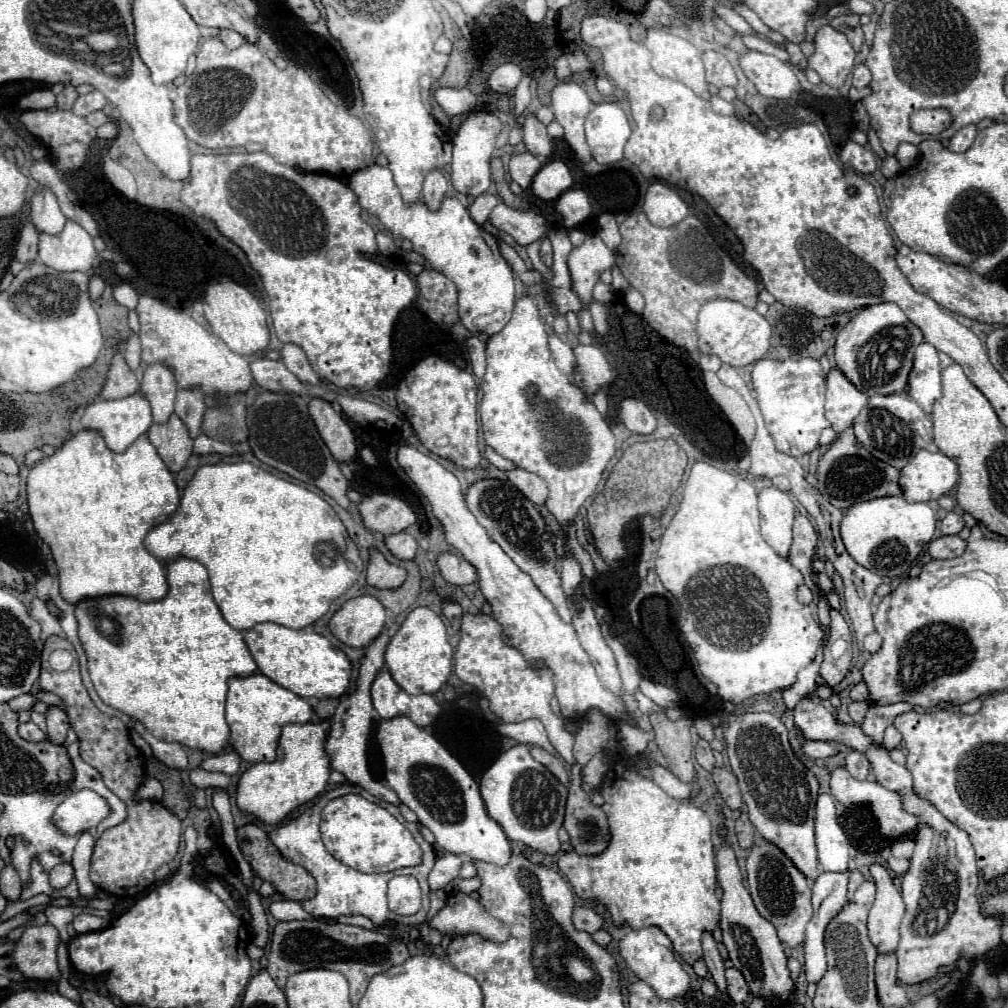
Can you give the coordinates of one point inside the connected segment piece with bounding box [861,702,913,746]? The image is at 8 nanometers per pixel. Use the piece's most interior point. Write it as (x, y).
(878, 718)

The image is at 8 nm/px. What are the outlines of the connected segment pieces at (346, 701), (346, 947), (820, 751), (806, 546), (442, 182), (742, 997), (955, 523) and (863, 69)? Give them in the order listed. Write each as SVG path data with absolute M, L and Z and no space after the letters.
M385 628L367 648L365 648L365 654L359 662L359 676L357 676L357 688L353 694L341 698L337 710L335 710L335 716L333 716L333 726L331 726L331 732L329 732L329 738L327 738L327 752L331 756L331 768L345 774L345 778L351 782L351 784L357 784L361 788L365 788L369 794L377 796L379 800L385 800L385 802L391 802L395 806L401 806L401 800L397 798L397 794L387 788L385 784L377 782L371 778L369 770L367 770L367 756L365 756L365 750L367 750L367 738L369 738L369 728L371 728L371 712L373 712L373 704L371 704L371 694L369 694L369 688L371 688L371 682L373 678L377 676L377 672L381 670L383 666L383 654L385 654L385 648L389 644L389 630Z
M291 920L279 922L273 930L271 948L267 952L267 972L279 988L285 988L285 980L295 972L303 972L309 968L337 970L349 980L351 1002L353 1006L357 1006L369 986L369 980L375 974L381 974L391 966L403 964L407 958L409 950L405 942L383 936L373 930L363 930L359 926L347 926L337 922L331 924L321 920Z
M817 740L817 742L805 742L803 744L803 752L809 756L809 758L829 758L829 756L835 756L839 754L835 742L823 742L823 740Z
M797 516L793 526L793 546L789 552L789 562L803 572L807 584L811 586L811 558L817 548L817 532L807 516Z
M431 170L425 176L425 184L423 184L423 200L431 210L437 210L443 196L447 190L447 178L441 170Z
M729 968L729 970L725 972L725 976L727 976L727 992L729 992L731 1000L733 1000L735 1004L747 1002L747 998L749 998L749 988L747 988L747 984L745 984L745 980L743 980L743 974L741 974L739 970L735 970L735 968Z
M949 512L943 520L941 520L941 532L943 534L959 534L963 528L963 518L955 512Z
M859 64L855 70L853 70L853 86L855 88L863 88L871 82L871 72L865 64Z

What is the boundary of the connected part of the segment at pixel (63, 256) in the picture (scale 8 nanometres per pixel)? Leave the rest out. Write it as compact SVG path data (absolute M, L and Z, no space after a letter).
M73 220L61 234L39 234L39 262L57 272L89 272L97 260L93 238Z

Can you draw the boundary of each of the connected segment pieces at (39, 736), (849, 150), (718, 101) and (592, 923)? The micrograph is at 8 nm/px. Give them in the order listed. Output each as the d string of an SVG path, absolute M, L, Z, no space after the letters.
M33 722L19 724L19 734L21 734L21 738L25 738L29 742L41 742L41 740L45 740L45 734Z
M849 140L841 154L839 154L841 162L847 166L847 168L853 168L855 172L859 174L871 174L875 168L877 168L877 160L875 160L875 154L871 148L867 146L859 146L857 142Z
M713 96L713 98L711 98L711 106L713 106L713 110L715 110L717 114L725 114L725 116L733 114L733 104L727 102L727 100L723 100L723 98L719 98L719 96Z
M577 906L573 912L573 924L577 930L583 930L587 934L593 934L597 930L601 930L603 926L603 918L593 910L593 908L585 908L585 906Z

